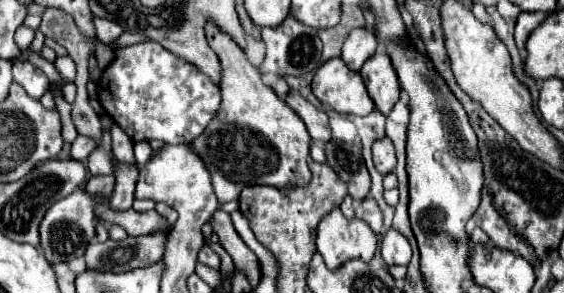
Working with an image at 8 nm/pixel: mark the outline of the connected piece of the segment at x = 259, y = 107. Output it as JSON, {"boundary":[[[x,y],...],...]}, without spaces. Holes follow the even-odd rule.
{"boundary":[[[213,23],[205,25],[209,47],[217,53],[221,63],[221,107],[205,131],[191,141],[191,149],[201,157],[211,171],[211,183],[217,199],[237,199],[243,187],[249,185],[277,185],[277,187],[305,186],[309,183],[309,133],[299,115],[293,113],[283,99],[261,81],[259,67],[251,65],[245,51]],[[227,151],[233,159],[227,161]]]}

